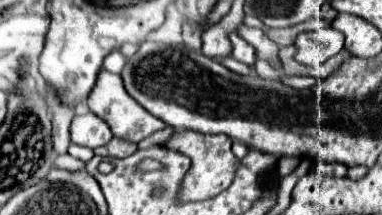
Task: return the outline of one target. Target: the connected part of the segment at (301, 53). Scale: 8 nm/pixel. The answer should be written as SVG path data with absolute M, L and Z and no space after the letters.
M325 27L319 31L303 31L295 39L297 55L295 59L305 65L321 65L329 57L337 55L343 49L345 37L333 27Z

